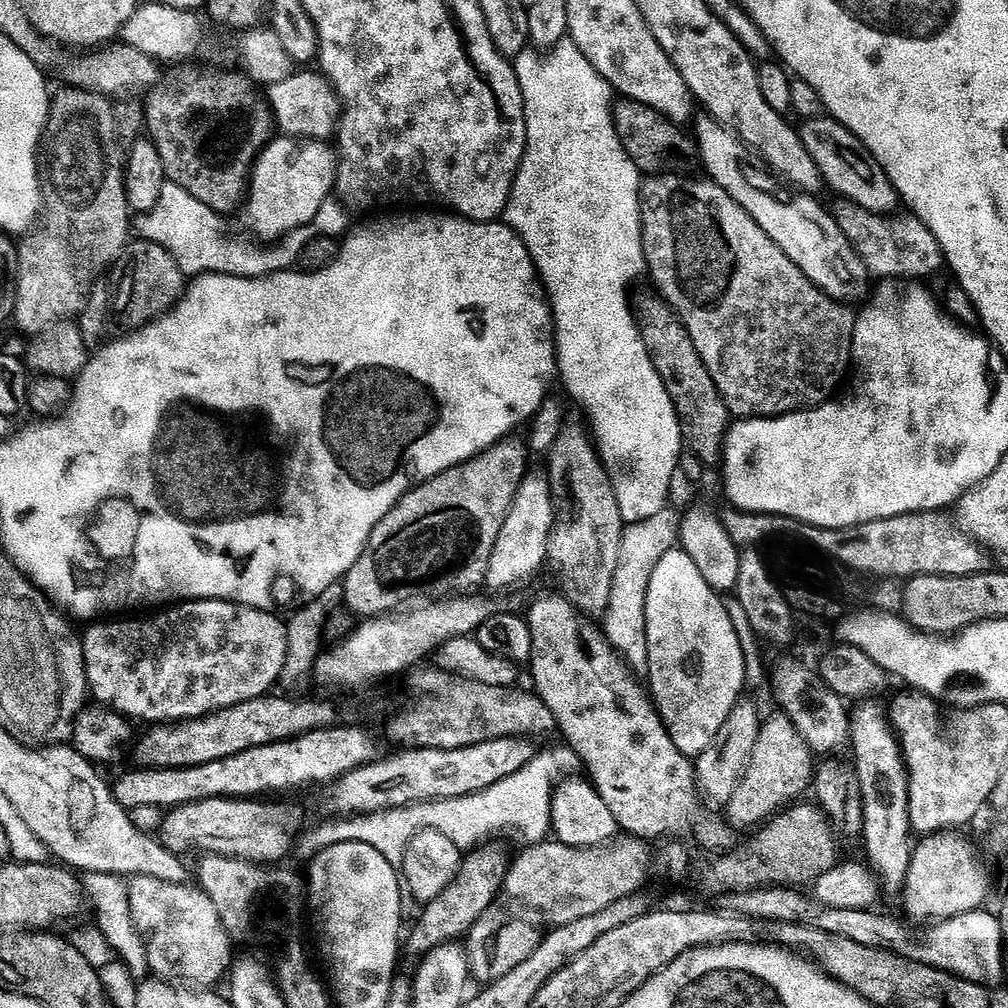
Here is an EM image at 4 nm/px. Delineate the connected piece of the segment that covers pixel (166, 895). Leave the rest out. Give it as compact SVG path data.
M137 876L128 887L130 894L132 917L136 928L144 937L144 945L148 947L148 967L161 980L183 982L188 986L216 986L220 979L233 967L233 937L224 929L218 918L218 910L214 910L214 902L207 896L203 888L191 883L175 884L159 881L152 876Z

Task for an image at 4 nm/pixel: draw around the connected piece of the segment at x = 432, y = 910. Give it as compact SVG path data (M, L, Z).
M481 846L475 850L469 851L463 857L458 874L454 878L454 882L450 882L450 886L446 886L446 890L442 890L442 894L438 894L438 898L434 898L429 904L423 905L420 921L412 928L412 937L407 937L406 948L412 952L420 952L419 954L427 954L440 948L443 944L451 944L459 941L461 938L467 937L472 927L481 923L485 919L484 915L488 912L488 907L496 900L496 895L502 892L505 887L505 880L510 867L510 856L504 852L495 852L490 846Z

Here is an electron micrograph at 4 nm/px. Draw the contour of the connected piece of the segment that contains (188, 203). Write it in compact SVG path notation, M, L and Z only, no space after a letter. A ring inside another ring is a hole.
M165 182L162 186L162 195L149 212L143 213L140 220L135 221L134 228L138 231L139 239L149 240L162 246L178 262L184 271L185 277L195 278L205 274L217 276L237 276L238 278L262 278L273 276L276 272L287 272L299 261L302 250L315 236L330 236L340 238L349 231L348 212L339 199L330 198L314 214L312 222L304 228L289 232L287 236L265 246L263 243L251 244L248 240L239 240L231 236L224 229L225 217L219 212L210 210L198 198L186 194L182 186Z

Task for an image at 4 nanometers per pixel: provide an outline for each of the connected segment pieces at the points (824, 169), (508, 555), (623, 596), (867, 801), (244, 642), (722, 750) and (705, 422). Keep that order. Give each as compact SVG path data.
M825 114L803 121L798 131L800 140L804 143L803 152L814 158L815 171L837 192L837 197L871 212L888 214L895 209L892 207L898 204L898 197L890 178L886 178L882 166L878 166L878 162L872 157L871 150L849 128Z
M529 474L518 486L518 494L514 494L514 502L510 506L510 514L506 514L506 522L502 522L502 531L498 533L498 542L494 542L494 554L490 554L490 566L486 577L487 587L508 588L522 580L528 579L548 560L548 539L552 526L556 523L556 506L552 502L552 487L548 485L547 475Z
M669 506L654 514L654 518L646 518L646 522L634 522L627 525L622 534L622 546L618 554L618 570L614 570L614 586L610 589L610 602L608 608L602 614L602 631L610 641L612 647L621 654L627 652L647 653L648 643L646 642L646 590L650 590L650 578L654 578L654 566L662 562L662 558L668 552L677 547L680 539L681 513Z
M868 698L861 708L853 707L850 712L850 749L856 757L854 763L858 774L860 797L864 803L864 831L862 841L868 851L867 863L876 872L885 885L899 889L904 883L910 870L914 840L910 810L908 809L908 770L904 762L904 753L900 741L893 729L889 713L880 704L875 704L875 699Z
M189 600L177 603L175 606L165 607L155 614L148 614L144 621L128 620L132 618L108 618L103 622L91 625L88 633L83 633L84 665L86 666L86 678L91 695L96 695L97 705L112 708L125 718L136 720L148 720L147 722L175 722L178 720L193 720L199 716L209 716L230 706L238 706L242 702L250 702L259 696L269 695L272 687L277 687L282 670L286 666L286 654L288 653L288 624L280 621L277 613L258 610L250 606L235 604L229 600Z
M742 698L730 710L730 718L722 722L722 730L718 730L718 738L700 756L695 757L696 782L701 793L709 801L726 806L730 798L734 798L734 790L738 790L740 779L750 766L750 754L754 754L754 746L758 743L758 734L762 723L762 711L754 701Z
M655 291L640 292L637 296L635 293L630 307L646 346L646 354L650 354L650 362L654 362L658 378L662 378L662 386L666 386L670 402L674 402L687 451L694 453L705 466L719 465L724 455L724 441L728 439L730 413L720 397L718 386L714 386L710 370L706 370L706 362L702 362L698 350L694 350L694 342L686 326L664 297Z

